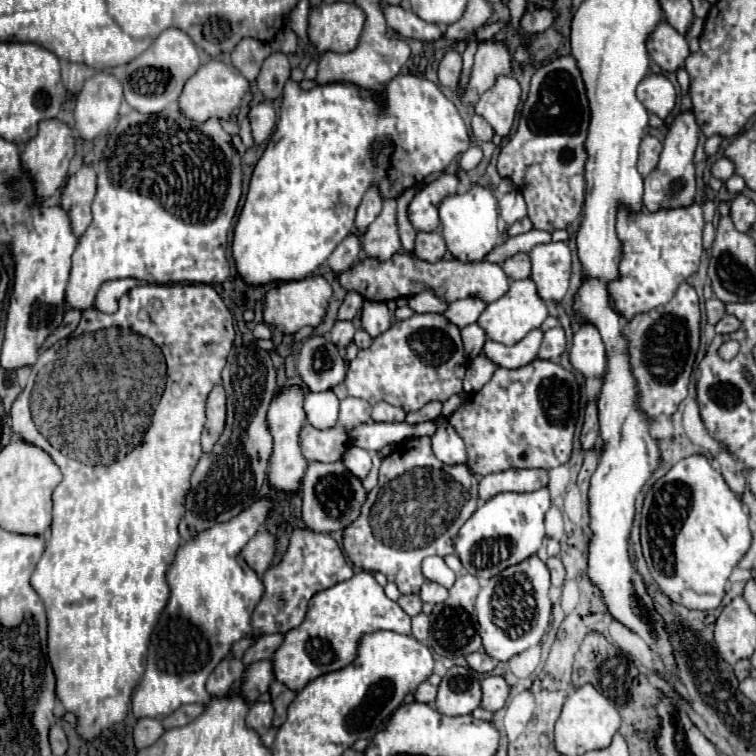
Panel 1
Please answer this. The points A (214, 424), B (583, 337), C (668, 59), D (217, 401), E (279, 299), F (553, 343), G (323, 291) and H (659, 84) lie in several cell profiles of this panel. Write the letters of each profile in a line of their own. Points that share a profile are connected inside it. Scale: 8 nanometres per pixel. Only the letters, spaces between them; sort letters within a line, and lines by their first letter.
A D
B
C
E G
F
H

